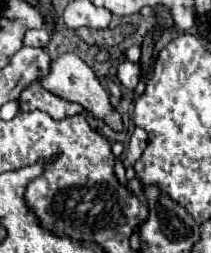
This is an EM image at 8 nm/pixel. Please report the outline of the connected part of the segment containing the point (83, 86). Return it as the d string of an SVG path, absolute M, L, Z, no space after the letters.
M64 53L60 55L56 61L52 61L52 67L50 67L50 73L40 79L42 87L48 89L50 93L66 99L66 101L72 101L72 103L78 103L84 107L84 111L88 111L92 117L104 121L110 129L114 131L124 131L124 125L122 125L122 117L120 113L112 107L110 103L110 95L106 93L106 89L100 85L100 81L96 79L94 71L74 53Z

